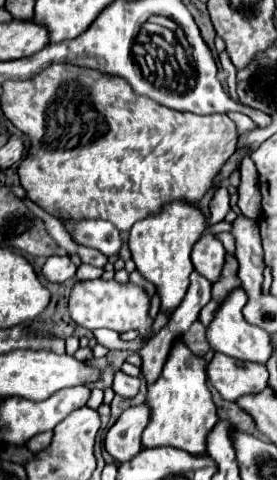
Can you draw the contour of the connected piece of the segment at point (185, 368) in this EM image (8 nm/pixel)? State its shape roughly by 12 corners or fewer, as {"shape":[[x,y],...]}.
{"shape":[[182,342],[148,386],[144,448],[206,454],[206,358]]}

